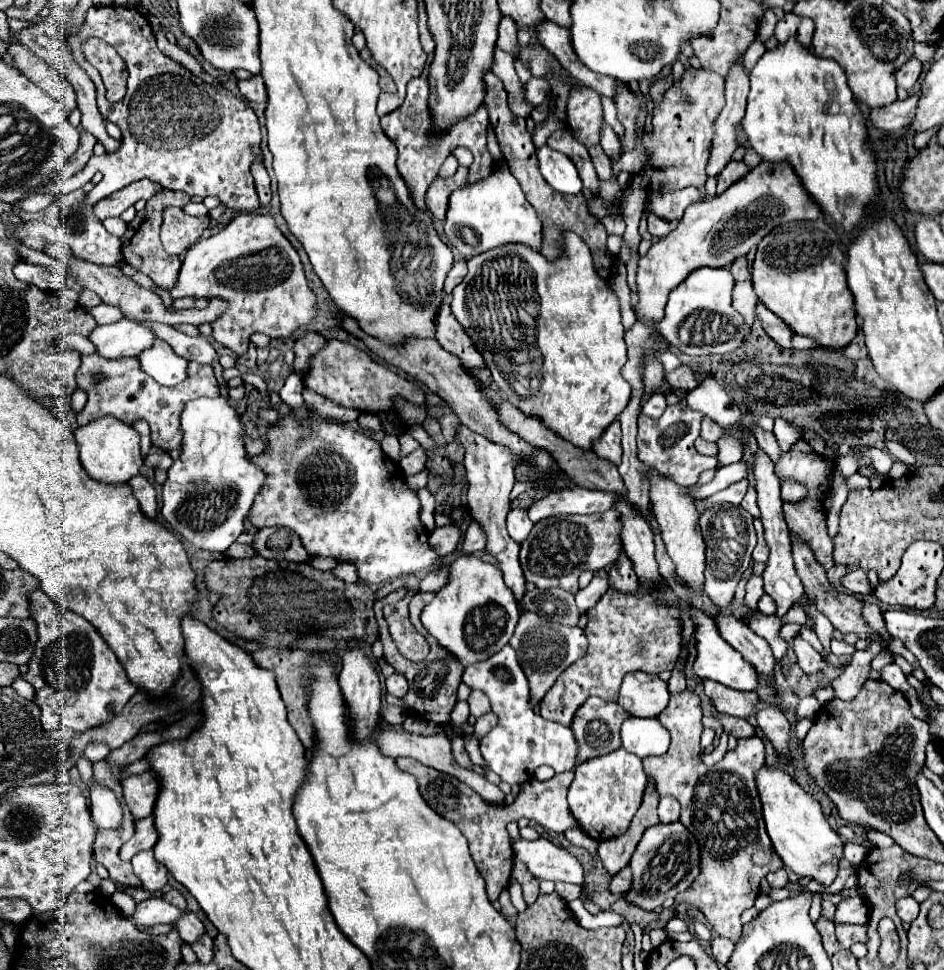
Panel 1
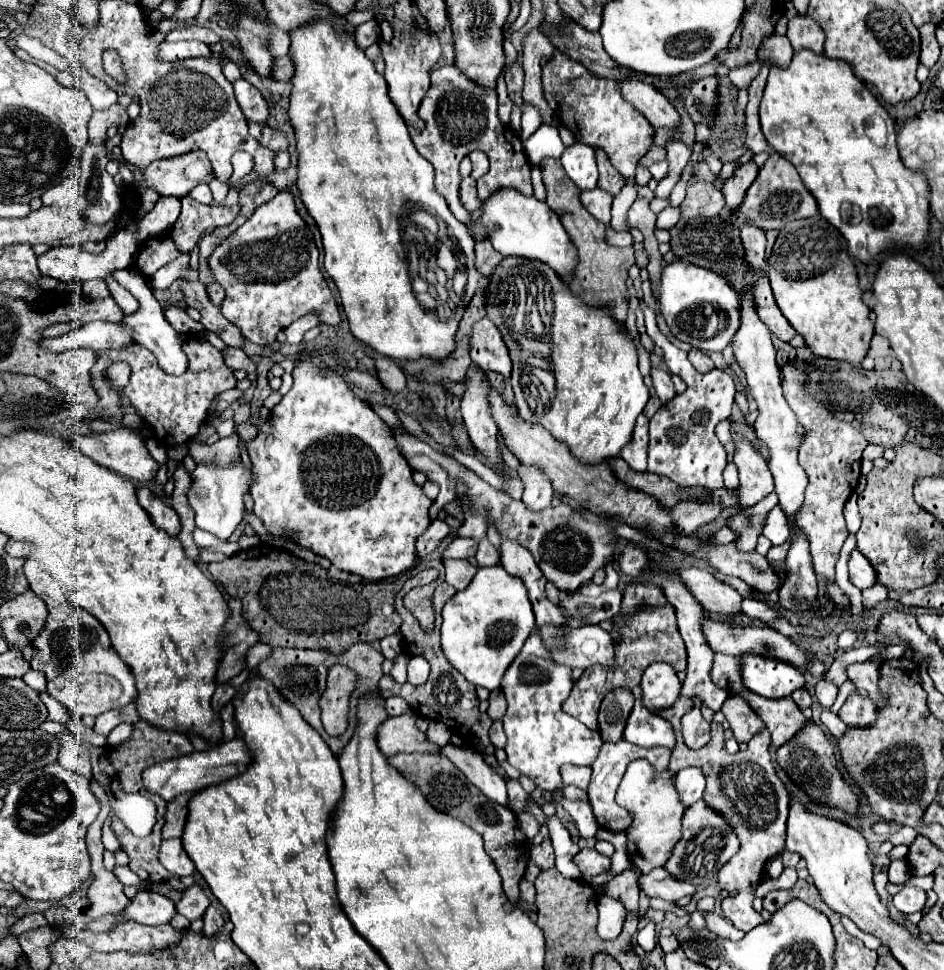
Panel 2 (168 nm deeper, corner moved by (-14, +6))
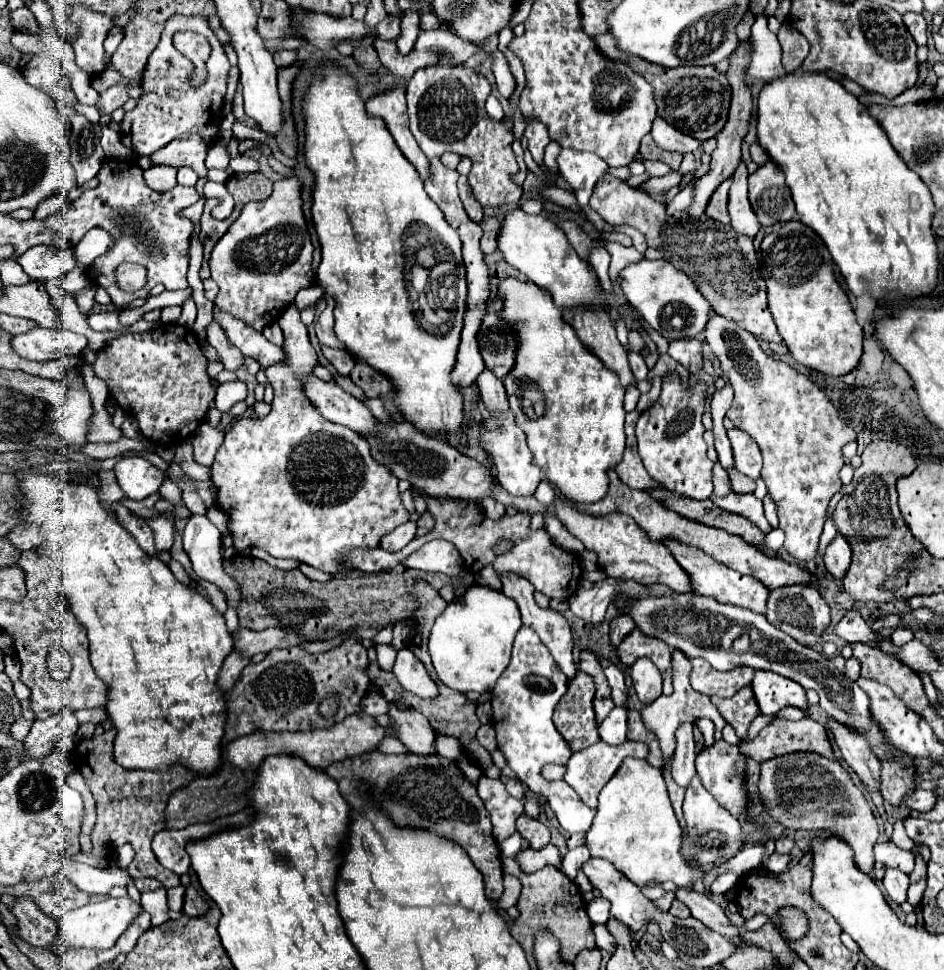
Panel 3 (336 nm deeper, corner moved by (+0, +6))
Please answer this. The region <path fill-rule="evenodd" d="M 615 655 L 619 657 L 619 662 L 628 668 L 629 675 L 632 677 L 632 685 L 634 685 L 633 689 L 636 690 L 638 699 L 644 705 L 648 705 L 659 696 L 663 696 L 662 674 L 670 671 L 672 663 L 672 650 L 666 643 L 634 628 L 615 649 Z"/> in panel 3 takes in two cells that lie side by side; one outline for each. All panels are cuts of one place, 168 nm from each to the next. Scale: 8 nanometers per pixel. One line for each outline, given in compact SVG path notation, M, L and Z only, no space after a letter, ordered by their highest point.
M634 628L629 635L624 637L624 640L615 649L615 655L619 657L619 662L627 668L641 657L650 659L661 673L670 671L672 663L671 648L660 639L641 633L638 628Z
M641 657L628 668L632 677L633 689L636 690L638 699L644 705L655 701L659 696L663 696L662 674L658 667L650 659Z

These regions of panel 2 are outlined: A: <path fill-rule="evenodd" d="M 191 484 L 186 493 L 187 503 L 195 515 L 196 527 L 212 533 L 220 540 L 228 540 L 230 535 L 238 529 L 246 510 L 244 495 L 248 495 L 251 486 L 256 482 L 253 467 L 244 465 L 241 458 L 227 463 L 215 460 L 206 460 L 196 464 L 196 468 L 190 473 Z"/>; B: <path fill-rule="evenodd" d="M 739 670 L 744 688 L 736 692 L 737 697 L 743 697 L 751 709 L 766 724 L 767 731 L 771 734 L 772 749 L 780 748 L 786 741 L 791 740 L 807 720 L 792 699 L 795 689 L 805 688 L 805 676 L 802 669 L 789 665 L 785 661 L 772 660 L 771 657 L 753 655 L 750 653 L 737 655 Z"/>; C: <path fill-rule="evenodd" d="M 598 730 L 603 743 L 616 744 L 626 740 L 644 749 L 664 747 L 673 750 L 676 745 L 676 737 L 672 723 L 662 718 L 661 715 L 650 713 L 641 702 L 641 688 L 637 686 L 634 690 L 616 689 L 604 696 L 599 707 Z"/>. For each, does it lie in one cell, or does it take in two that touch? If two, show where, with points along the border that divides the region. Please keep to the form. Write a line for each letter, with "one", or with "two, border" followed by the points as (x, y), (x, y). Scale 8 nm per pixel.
A: one
B: two, border (744, 688), (746, 687), (758, 695), (769, 699), (787, 695), (791, 696)
C: two, border (632, 692), (635, 701), (628, 713), (627, 721), (623, 728), (624, 739)

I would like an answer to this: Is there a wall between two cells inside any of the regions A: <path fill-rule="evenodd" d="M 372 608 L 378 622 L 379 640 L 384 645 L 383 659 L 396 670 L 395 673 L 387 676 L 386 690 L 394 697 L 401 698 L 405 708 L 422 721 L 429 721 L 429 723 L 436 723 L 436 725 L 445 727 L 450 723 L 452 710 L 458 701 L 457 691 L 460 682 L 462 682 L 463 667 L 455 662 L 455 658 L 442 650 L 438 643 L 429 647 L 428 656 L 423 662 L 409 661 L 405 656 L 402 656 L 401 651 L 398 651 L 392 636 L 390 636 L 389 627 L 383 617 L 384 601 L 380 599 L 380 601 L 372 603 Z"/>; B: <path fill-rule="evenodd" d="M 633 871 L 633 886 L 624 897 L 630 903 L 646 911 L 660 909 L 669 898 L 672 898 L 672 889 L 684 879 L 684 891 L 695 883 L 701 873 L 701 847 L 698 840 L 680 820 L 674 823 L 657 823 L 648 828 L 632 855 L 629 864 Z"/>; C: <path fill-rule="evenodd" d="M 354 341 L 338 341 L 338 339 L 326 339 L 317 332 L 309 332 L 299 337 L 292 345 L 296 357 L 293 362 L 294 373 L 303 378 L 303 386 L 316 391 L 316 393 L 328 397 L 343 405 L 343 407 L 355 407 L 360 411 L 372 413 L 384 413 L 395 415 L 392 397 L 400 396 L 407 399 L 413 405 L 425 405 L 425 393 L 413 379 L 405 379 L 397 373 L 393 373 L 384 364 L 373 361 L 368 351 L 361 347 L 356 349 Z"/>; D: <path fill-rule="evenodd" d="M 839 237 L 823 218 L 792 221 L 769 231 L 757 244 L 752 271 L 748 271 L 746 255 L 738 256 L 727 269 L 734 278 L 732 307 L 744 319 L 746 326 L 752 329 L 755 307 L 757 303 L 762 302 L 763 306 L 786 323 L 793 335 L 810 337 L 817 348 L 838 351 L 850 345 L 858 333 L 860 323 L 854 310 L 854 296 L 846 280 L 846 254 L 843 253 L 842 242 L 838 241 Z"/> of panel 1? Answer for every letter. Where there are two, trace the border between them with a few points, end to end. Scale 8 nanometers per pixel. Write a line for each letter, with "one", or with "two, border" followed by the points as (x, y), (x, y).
A: two, border (396, 672), (400, 671), (403, 674), (408, 686), (405, 693), (400, 697)
B: one
C: two, border (327, 340), (324, 346), (309, 361), (303, 377)
D: two, border (751, 271), (753, 291), (759, 301)

